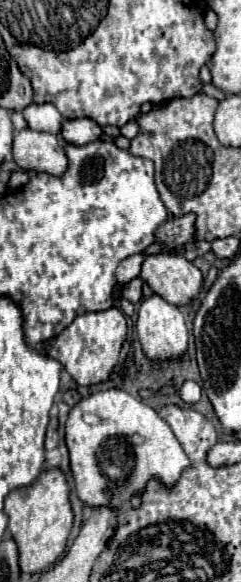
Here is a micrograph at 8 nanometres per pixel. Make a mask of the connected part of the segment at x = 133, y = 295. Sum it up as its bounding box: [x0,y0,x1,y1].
[123,277,143,305]

